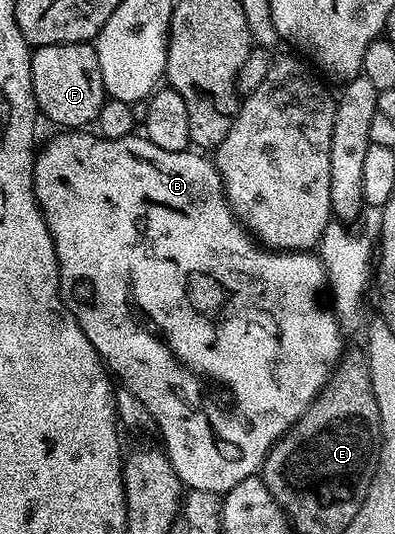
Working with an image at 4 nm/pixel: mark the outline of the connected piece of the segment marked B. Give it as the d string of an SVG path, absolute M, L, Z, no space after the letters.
M62 129L57 133L59 135L52 136L43 147L41 144L40 150L34 156L34 196L38 202L39 209L42 210L42 215L46 218L48 229L52 233L52 241L56 249L58 268L60 269L60 277L62 278L62 298L66 300L66 307L74 314L74 320L78 322L80 329L88 337L88 341L92 341L96 353L112 372L113 378L121 386L126 387L134 393L144 403L145 408L148 409L148 413L155 419L157 434L162 434L163 444L161 443L161 446L164 448L168 458L170 458L172 469L176 469L176 473L183 484L192 491L228 492L240 481L244 481L250 475L258 475L261 472L262 462L266 460L266 455L274 447L274 442L282 438L290 430L290 426L310 408L310 403L322 392L322 388L326 386L327 379L330 378L331 371L338 366L338 360L344 354L342 331L338 328L337 321L334 320L336 318L335 312L328 309L328 307L326 311L325 305L318 300L321 295L324 295L328 287L326 270L324 269L322 260L318 258L317 254L310 251L276 251L259 243L239 223L234 212L230 210L230 205L226 201L226 192L222 190L222 179L218 176L218 170L215 169L213 162L207 156L205 159L202 156L205 154L199 153L197 150L169 151L168 149L160 149L160 145L152 145L150 139L138 133L125 135L119 139L103 139L86 129Z

